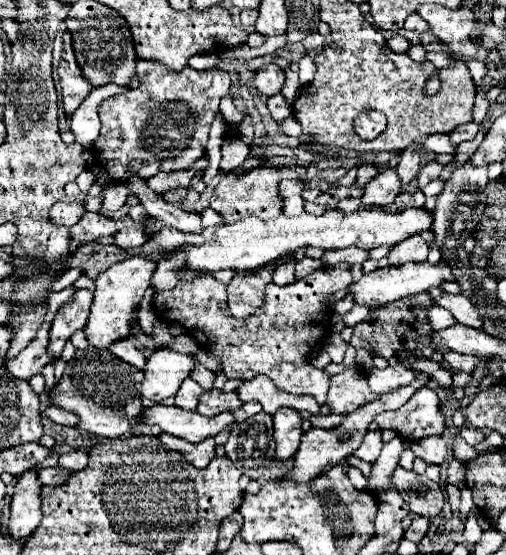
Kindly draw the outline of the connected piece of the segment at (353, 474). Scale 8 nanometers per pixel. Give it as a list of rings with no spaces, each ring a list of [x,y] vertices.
[[[347,467],[347,473],[349,473],[351,483],[353,483],[357,489],[367,489],[367,479],[365,479],[365,475],[363,475],[357,467]]]

